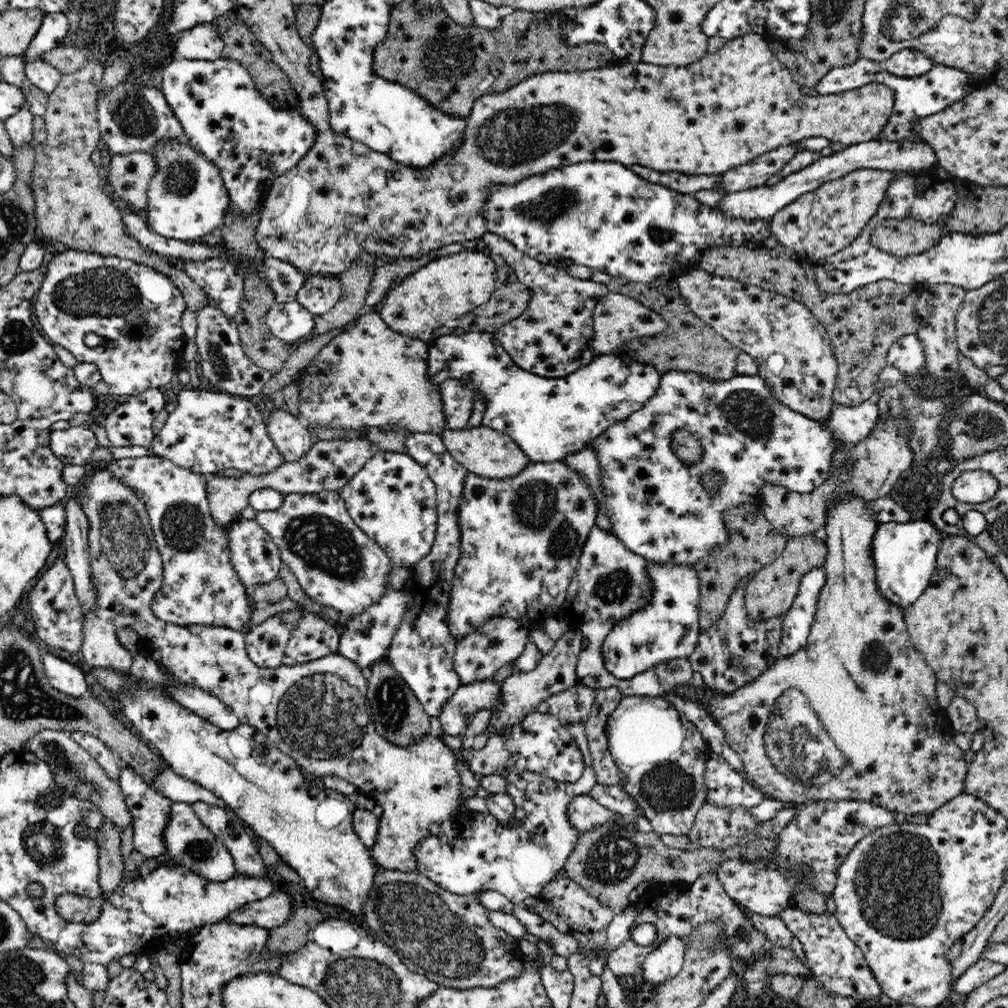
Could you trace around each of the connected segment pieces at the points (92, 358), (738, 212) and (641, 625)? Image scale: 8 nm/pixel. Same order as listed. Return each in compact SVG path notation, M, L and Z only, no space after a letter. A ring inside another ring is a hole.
M60 248L49 260L48 272L33 299L34 316L48 340L66 348L78 363L97 366L101 380L109 386L111 394L132 396L148 388L164 386L175 378L185 349L181 317L187 303L181 290L161 271L133 259ZM86 334L98 334L102 341L98 346L90 347L84 343Z
M871 139L870 141L847 144L847 147L842 151L821 156L816 162L810 163L807 168L786 176L784 181L779 181L776 185L770 187L762 185L754 189L725 194L716 210L722 211L722 215L726 215L726 217L746 219L746 221L761 221L772 218L788 203L795 202L800 195L814 191L832 179L840 179L854 170L874 169L916 173L936 166L936 150L933 150L928 142L910 141L910 139Z
M653 562L647 565L653 583L648 606L618 622L604 639L601 649L606 669L618 679L640 676L646 669L666 660L688 659L696 649L702 632L698 615L700 581L694 566L659 566Z

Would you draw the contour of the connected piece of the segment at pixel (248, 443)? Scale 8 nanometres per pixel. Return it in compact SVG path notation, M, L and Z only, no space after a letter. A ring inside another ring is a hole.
M200 388L180 391L175 410L148 448L155 457L167 458L176 466L208 477L222 475L226 468L236 468L245 474L268 474L284 464L260 411L248 398Z

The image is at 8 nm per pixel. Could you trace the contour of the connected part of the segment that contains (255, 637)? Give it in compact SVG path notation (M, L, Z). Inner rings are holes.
M298 609L287 610L284 618L267 618L245 633L246 651L249 658L260 667L274 669L286 661L291 628L298 619Z

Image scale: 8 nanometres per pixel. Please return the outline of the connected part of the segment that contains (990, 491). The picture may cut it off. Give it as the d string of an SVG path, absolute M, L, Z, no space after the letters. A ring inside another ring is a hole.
M966 470L954 480L951 493L956 500L966 504L985 503L998 490L998 481L985 470Z

